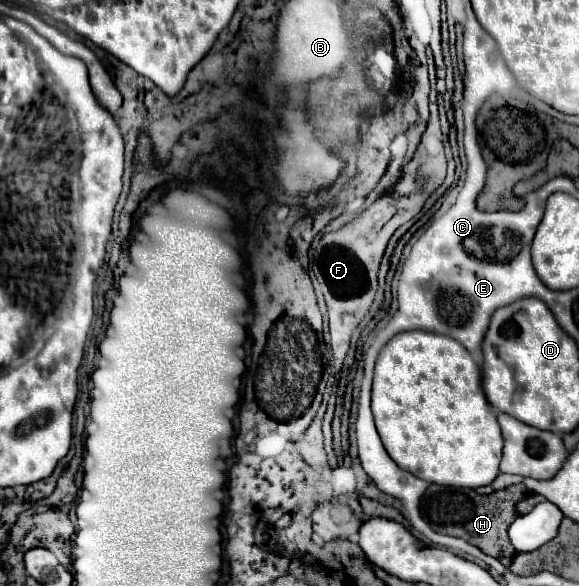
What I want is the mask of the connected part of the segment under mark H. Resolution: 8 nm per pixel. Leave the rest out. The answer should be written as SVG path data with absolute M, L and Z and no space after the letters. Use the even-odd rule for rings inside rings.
M430 484L424 498L422 498L422 518L430 524L434 532L448 534L448 536L458 536L472 546L480 548L484 554L490 554L498 558L504 566L510 566L514 558L514 546L510 546L508 540L508 526L514 522L516 514L516 504L528 494L524 484L510 486L506 490L498 490L492 494L478 494L476 490L470 488L446 488L446 486L436 486Z

